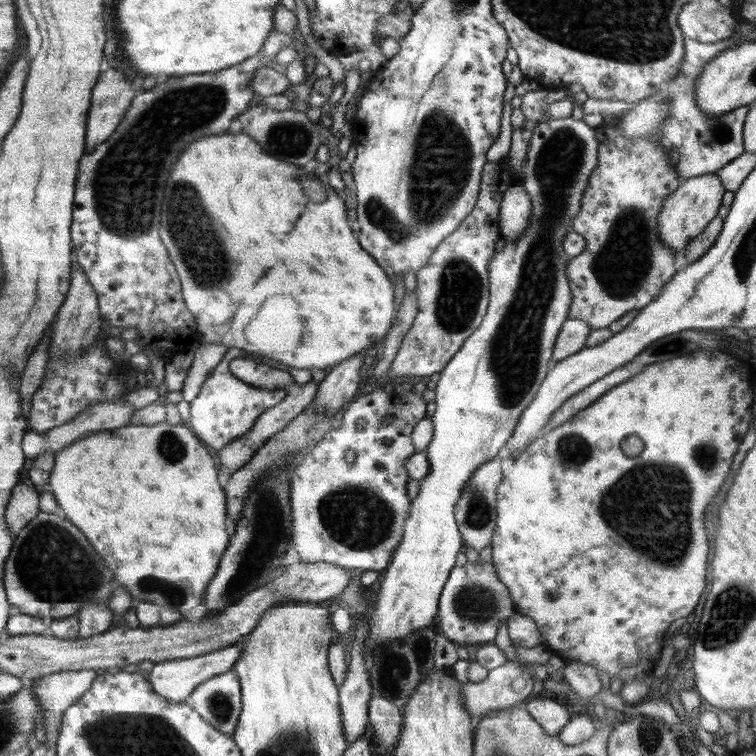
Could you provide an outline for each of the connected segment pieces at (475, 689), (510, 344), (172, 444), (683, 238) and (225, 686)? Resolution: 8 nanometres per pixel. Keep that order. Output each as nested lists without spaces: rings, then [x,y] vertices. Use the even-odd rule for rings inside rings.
[[[502,622],[498,626],[495,644],[505,654],[507,662],[494,668],[487,674],[487,677],[481,683],[461,684],[460,692],[463,703],[467,706],[467,711],[472,719],[482,719],[487,714],[497,712],[497,710],[506,710],[511,706],[519,706],[522,702],[533,693],[532,676],[528,668],[526,668],[518,659],[515,645],[508,634],[508,625]]]
[[[552,119],[530,127],[531,142],[527,152],[524,178],[519,180],[532,200],[532,214],[528,228],[518,241],[505,241],[502,251],[495,251],[488,265],[489,303],[480,326],[464,341],[458,352],[445,364],[435,388],[436,411],[431,418],[433,436],[426,448],[430,473],[420,481],[420,491],[410,502],[408,519],[400,544],[396,547],[390,564],[385,568],[376,603],[370,607],[369,637],[365,652],[385,646],[389,640],[410,636],[421,628],[436,627],[437,606],[442,589],[448,581],[456,555],[464,551],[462,534],[454,510],[460,500],[464,484],[472,472],[484,462],[500,456],[514,432],[524,409],[536,396],[539,386],[552,367],[553,346],[563,322],[568,319],[572,293],[566,267],[571,257],[563,250],[564,238],[573,231],[572,221],[581,207],[584,189],[598,162],[598,139],[594,128],[583,120]]]
[[[164,422],[152,426],[124,425],[116,429],[104,429],[92,433],[90,436],[86,436],[86,438],[80,438],[80,440],[74,441],[72,444],[68,444],[64,450],[56,452],[55,457],[56,464],[52,468],[48,484],[53,490],[56,503],[61,510],[64,510],[66,518],[72,524],[76,524],[76,528],[80,528],[84,532],[88,542],[96,548],[96,552],[112,568],[112,572],[126,586],[128,593],[133,596],[136,602],[156,603],[158,606],[171,608],[187,616],[189,610],[192,610],[192,608],[202,602],[204,590],[207,589],[212,578],[215,578],[220,559],[231,539],[226,531],[228,526],[224,524],[227,516],[226,495],[218,482],[215,459],[208,452],[208,448],[190,429],[182,424],[170,425]]]
[[[716,173],[686,178],[663,202],[657,218],[660,241],[665,246],[670,247],[674,253],[684,253],[688,243],[694,240],[694,237],[699,236],[708,226],[708,223],[718,214],[721,200],[726,191]]]
[[[234,672],[201,682],[190,695],[193,709],[220,732],[232,737],[241,713],[241,684]]]

